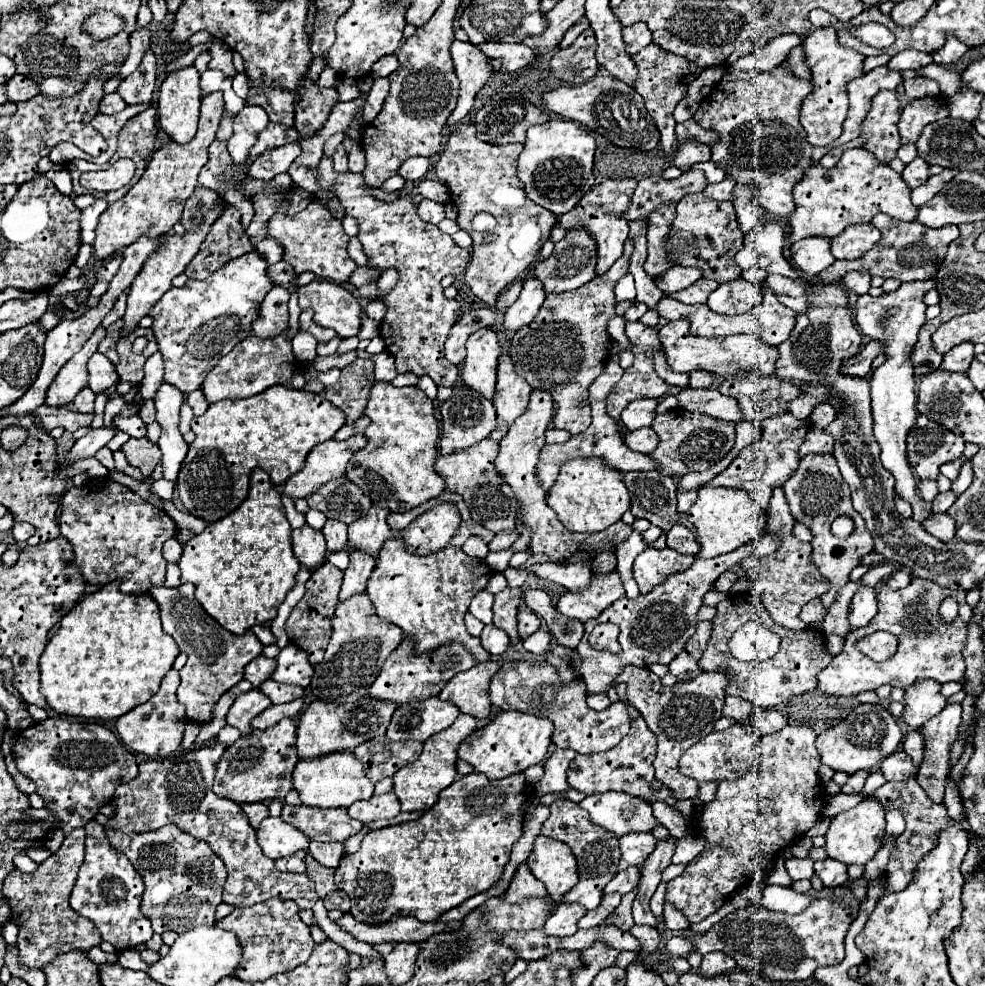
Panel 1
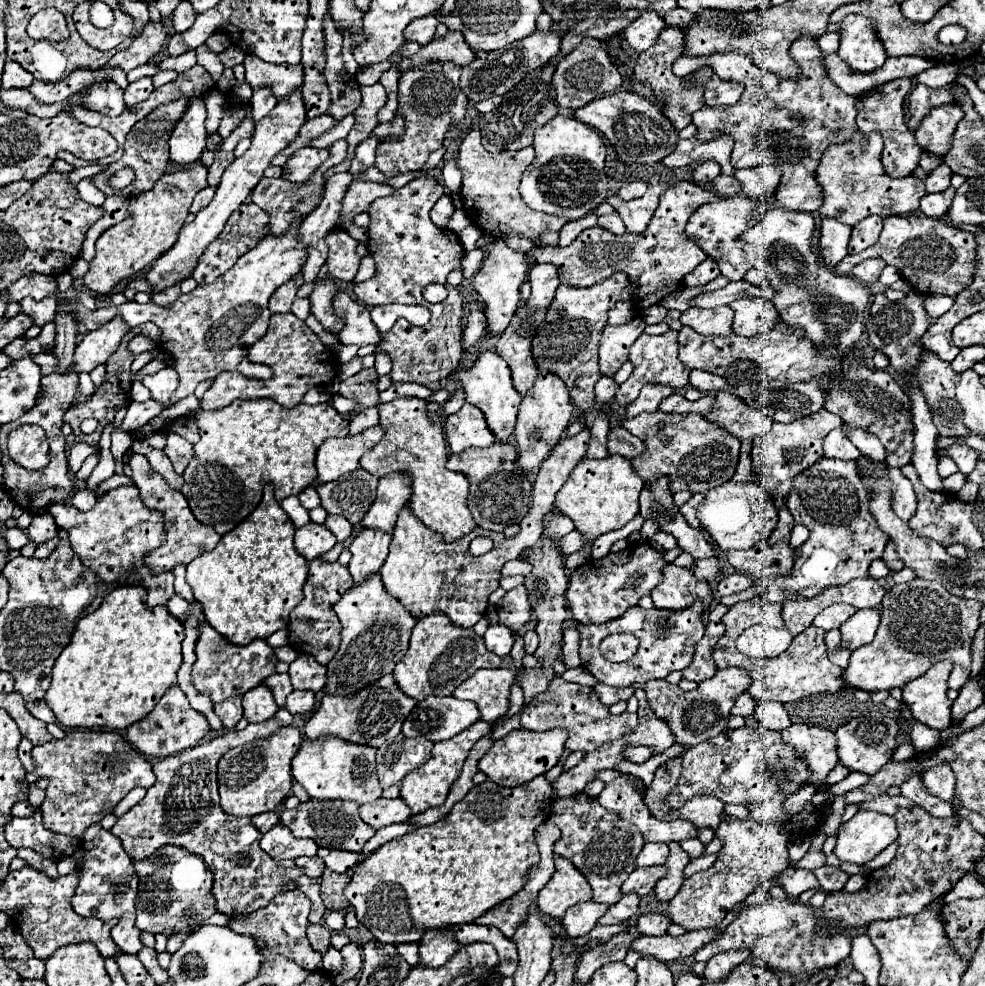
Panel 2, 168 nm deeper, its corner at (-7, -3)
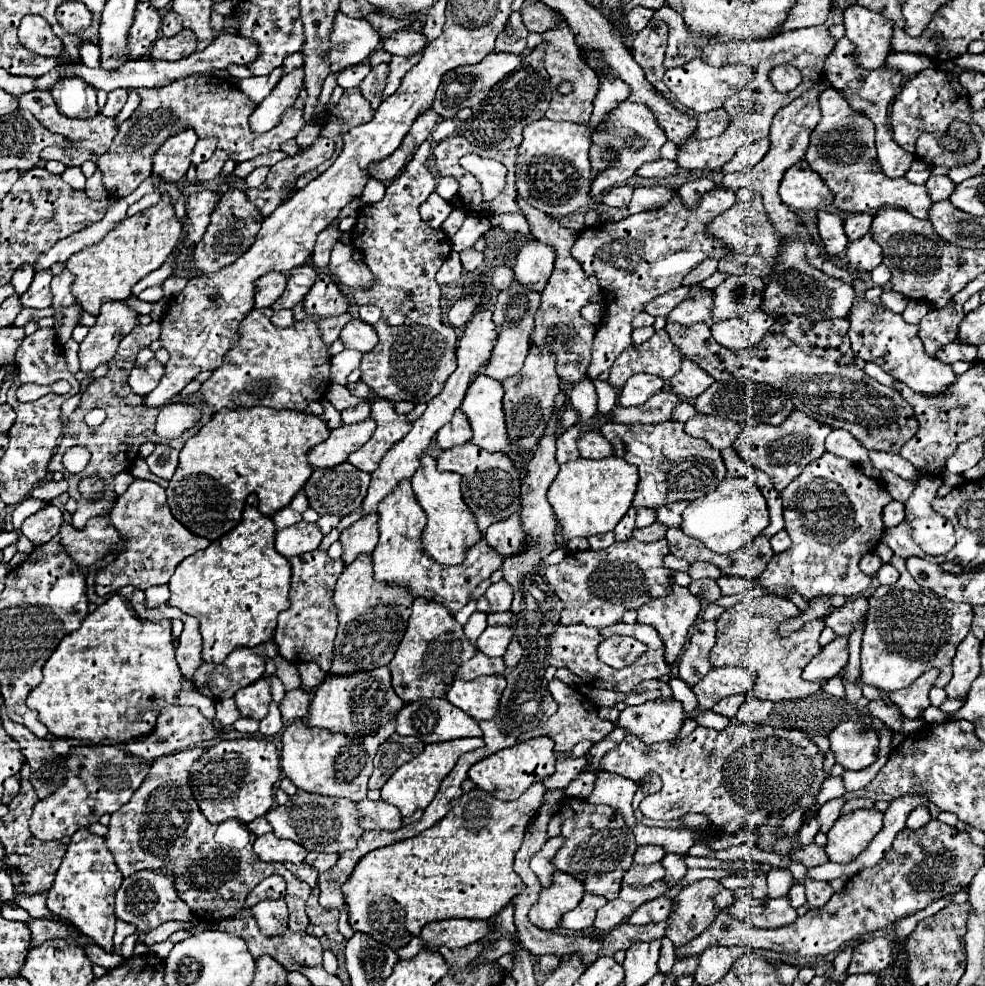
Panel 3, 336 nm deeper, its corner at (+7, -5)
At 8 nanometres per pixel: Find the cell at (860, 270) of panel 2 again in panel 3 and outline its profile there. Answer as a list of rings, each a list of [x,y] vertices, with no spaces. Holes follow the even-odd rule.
[[[870,234],[860,238],[858,242],[850,242],[846,248],[846,258],[850,266],[858,272],[870,272],[882,262],[882,250],[874,244]]]

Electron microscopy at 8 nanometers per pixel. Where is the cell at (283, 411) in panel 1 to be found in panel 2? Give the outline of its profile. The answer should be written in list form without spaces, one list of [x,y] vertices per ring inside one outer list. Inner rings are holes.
[[[236,400],[218,412],[196,410],[196,424],[200,428],[200,440],[194,444],[194,458],[184,470],[182,494],[196,520],[212,526],[218,534],[234,530],[248,514],[260,504],[264,484],[272,482],[276,488],[276,500],[282,502],[286,496],[298,496],[316,480],[316,450],[318,446],[334,436],[348,436],[348,422],[334,410],[332,404],[298,404],[296,408],[282,408],[272,400]]]

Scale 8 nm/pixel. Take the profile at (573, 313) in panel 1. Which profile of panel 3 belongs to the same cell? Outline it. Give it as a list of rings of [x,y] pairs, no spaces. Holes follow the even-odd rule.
[[[518,198],[518,206],[522,206],[522,212],[530,224],[532,236],[556,250],[554,272],[546,284],[546,290],[542,292],[542,304],[534,316],[534,332],[530,336],[530,344],[556,354],[558,378],[566,384],[578,384],[586,378],[586,368],[590,364],[590,346],[592,346],[592,338],[596,334],[596,326],[586,322],[580,316],[580,310],[586,304],[590,304],[590,298],[594,294],[600,294],[602,288],[596,278],[584,276],[580,264],[570,256],[570,246],[574,244],[574,238],[576,238],[574,230],[556,226],[556,222],[550,216],[542,214],[540,210],[534,210],[522,198]]]

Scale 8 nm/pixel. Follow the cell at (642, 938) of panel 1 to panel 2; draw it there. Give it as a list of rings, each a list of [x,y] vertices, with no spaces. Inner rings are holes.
[[[648,912],[648,914],[642,914],[638,918],[636,928],[638,928],[640,934],[646,934],[646,936],[664,936],[668,924],[670,924],[670,920],[668,920],[666,914]]]

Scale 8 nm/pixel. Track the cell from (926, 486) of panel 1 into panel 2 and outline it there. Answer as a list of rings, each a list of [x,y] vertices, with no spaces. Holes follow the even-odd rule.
[[[906,382],[906,388],[910,390],[910,398],[912,398],[912,420],[916,424],[916,434],[914,434],[914,458],[912,464],[918,470],[918,476],[922,480],[922,484],[928,490],[944,490],[942,488],[942,478],[936,472],[936,464],[938,464],[938,456],[936,456],[936,438],[938,438],[938,430],[932,422],[932,414],[930,408],[926,404],[926,398],[922,394],[922,390],[914,384],[914,382]]]

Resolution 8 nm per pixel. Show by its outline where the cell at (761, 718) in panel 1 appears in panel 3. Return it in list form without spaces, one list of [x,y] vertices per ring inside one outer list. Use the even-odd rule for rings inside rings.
[[[746,696],[746,700],[742,702],[742,706],[738,708],[738,722],[748,722],[748,724],[762,724],[768,714],[772,712],[772,702],[770,700],[758,700],[758,698],[750,698]]]

